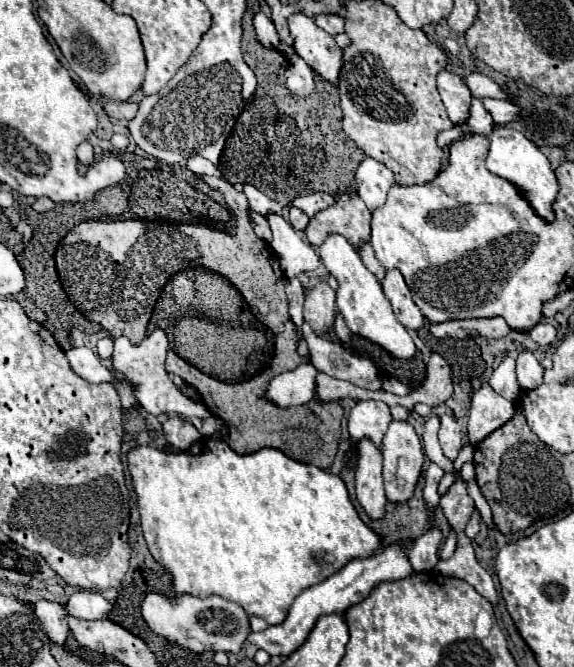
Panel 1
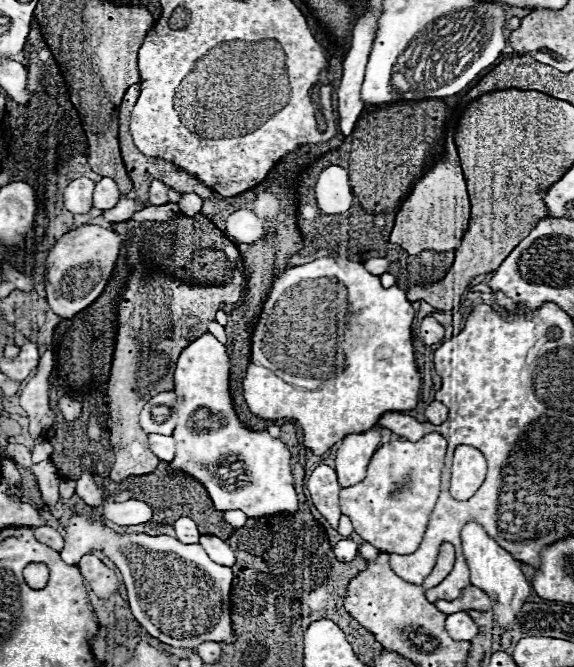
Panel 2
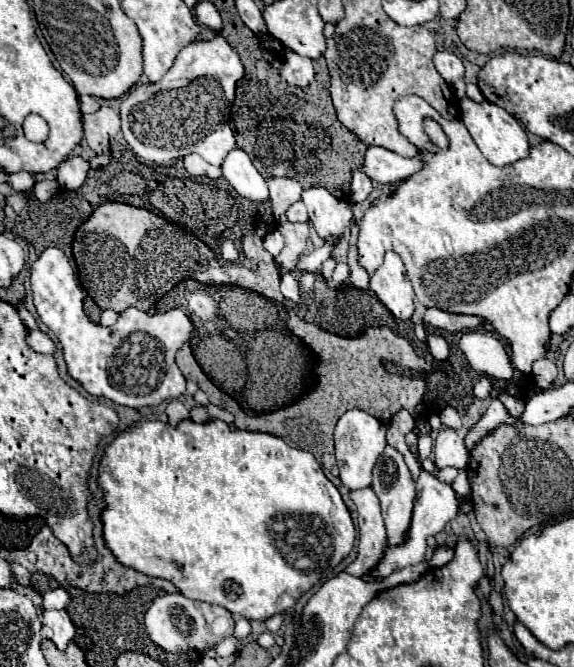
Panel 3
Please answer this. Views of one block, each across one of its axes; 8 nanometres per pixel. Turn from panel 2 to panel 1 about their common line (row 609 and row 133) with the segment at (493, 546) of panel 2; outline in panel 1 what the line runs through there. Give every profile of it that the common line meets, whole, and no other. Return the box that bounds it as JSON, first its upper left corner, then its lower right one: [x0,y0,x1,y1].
[486,126,558,220]

